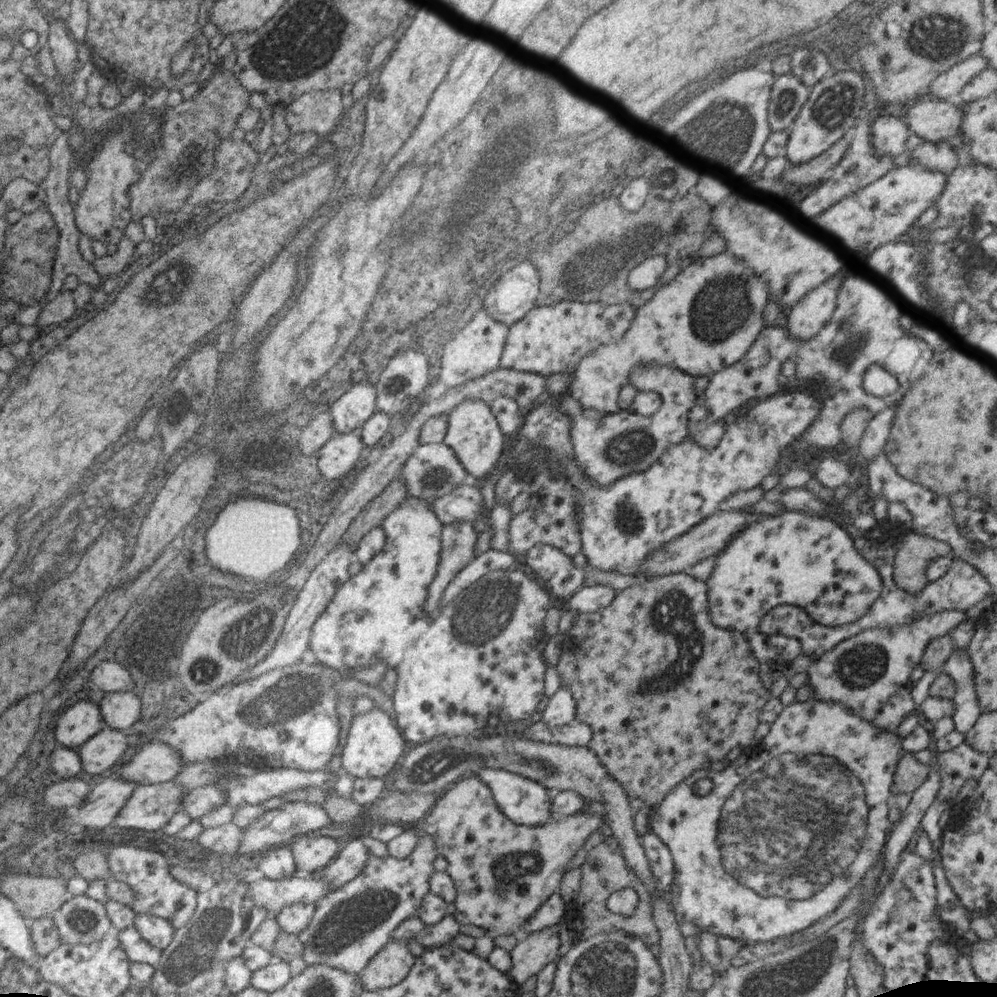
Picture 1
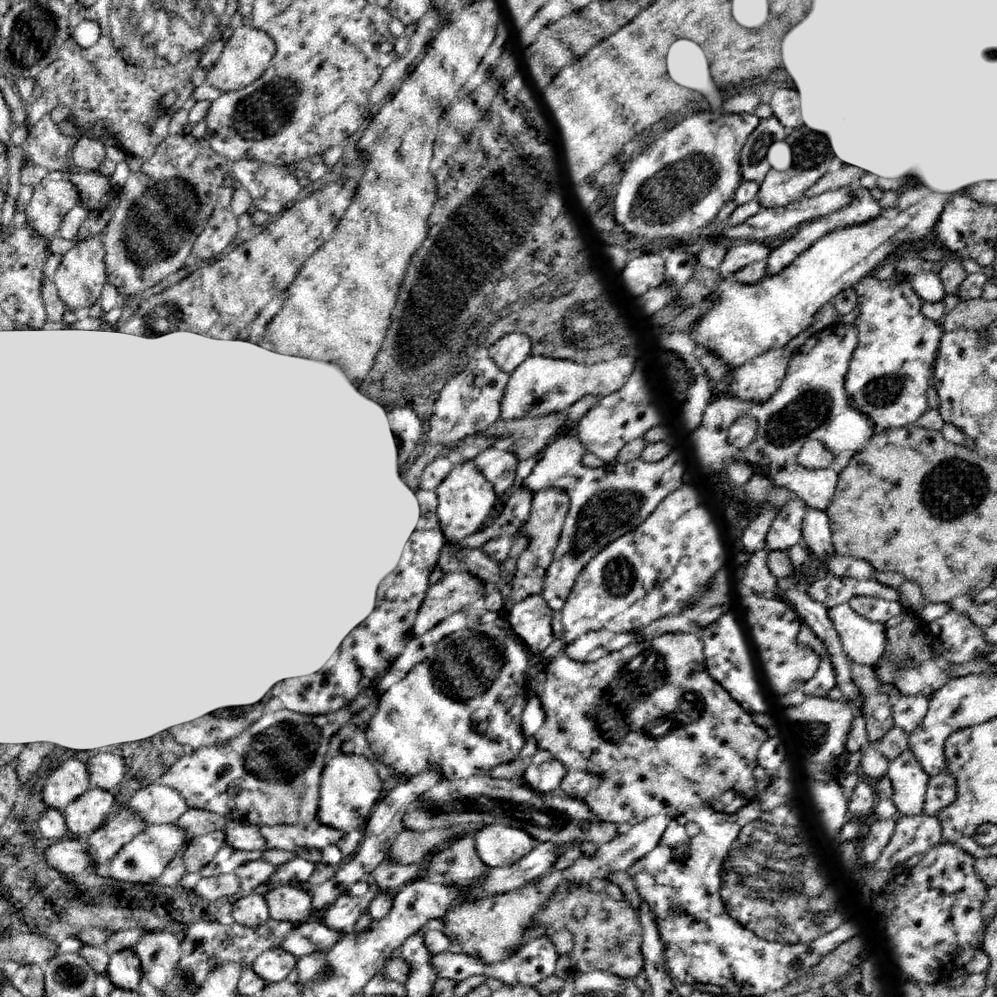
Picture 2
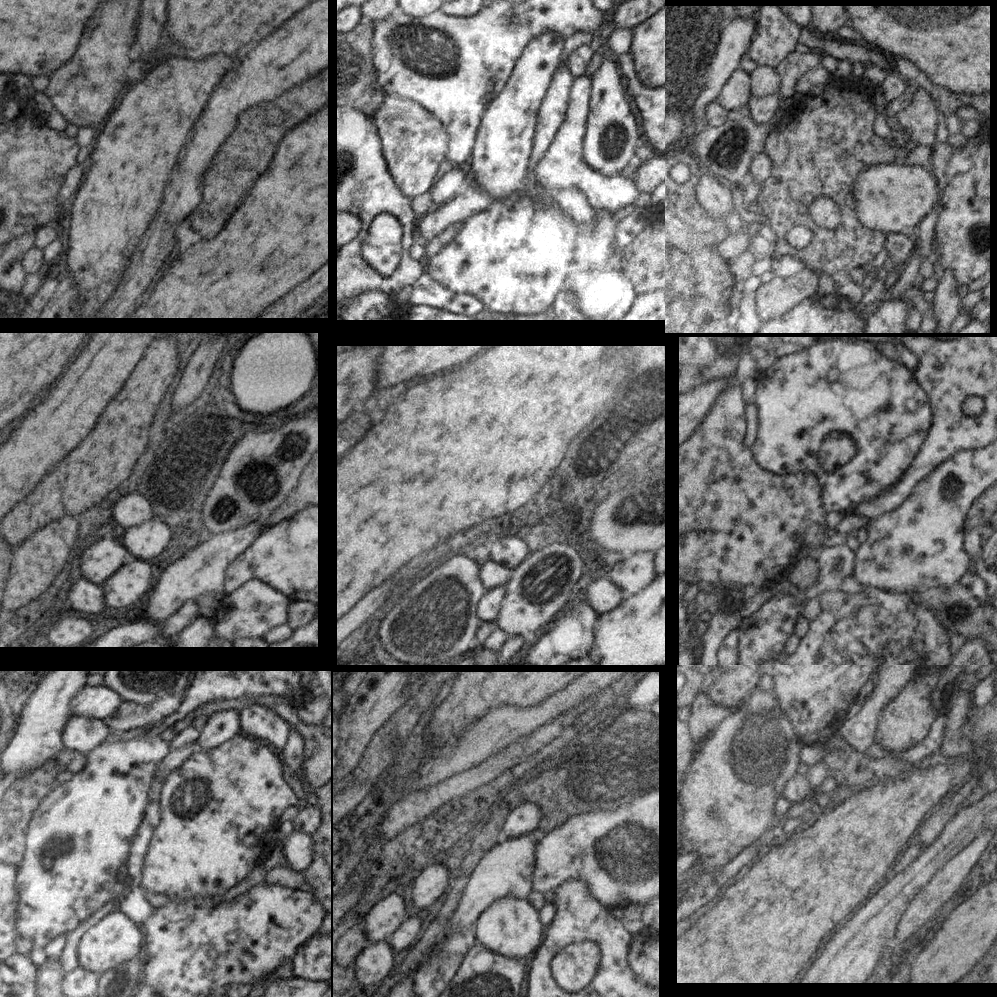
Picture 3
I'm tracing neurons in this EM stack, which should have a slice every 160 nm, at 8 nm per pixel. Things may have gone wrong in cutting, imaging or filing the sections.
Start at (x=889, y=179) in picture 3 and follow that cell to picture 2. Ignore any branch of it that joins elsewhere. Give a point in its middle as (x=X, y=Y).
(x=245, y=57)

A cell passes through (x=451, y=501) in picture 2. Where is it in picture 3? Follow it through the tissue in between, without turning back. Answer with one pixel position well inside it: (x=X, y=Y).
(x=509, y=927)

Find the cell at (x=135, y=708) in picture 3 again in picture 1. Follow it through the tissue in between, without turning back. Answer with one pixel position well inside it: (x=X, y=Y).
(x=457, y=542)

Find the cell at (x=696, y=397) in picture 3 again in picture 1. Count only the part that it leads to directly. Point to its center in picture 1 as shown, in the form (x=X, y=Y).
(x=711, y=534)

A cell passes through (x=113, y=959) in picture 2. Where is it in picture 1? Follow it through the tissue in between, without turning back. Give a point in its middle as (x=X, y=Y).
(x=157, y=933)

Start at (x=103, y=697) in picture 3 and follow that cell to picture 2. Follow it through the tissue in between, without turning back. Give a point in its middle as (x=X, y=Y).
(x=453, y=558)

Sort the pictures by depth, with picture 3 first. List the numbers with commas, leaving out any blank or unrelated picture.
3, 1, 2

